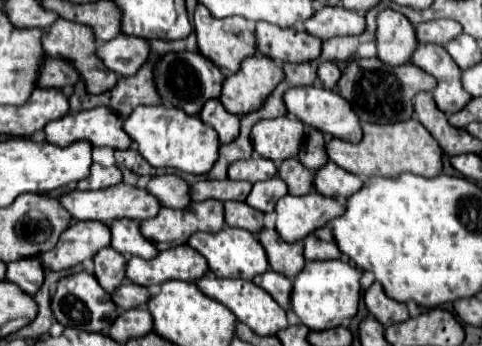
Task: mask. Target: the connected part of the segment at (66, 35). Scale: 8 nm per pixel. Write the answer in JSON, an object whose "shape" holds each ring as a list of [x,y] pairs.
{"shape":[[[57,19],[57,21],[45,31],[45,35],[41,37],[41,45],[43,45],[47,57],[59,57],[59,59],[65,59],[65,61],[69,61],[69,63],[79,71],[81,81],[85,83],[87,93],[91,93],[91,95],[99,95],[99,93],[109,91],[109,89],[117,83],[117,73],[109,71],[109,69],[103,65],[103,61],[95,55],[97,43],[95,43],[93,31],[91,31],[89,27],[85,27],[85,25],[75,25],[73,21]]]}

